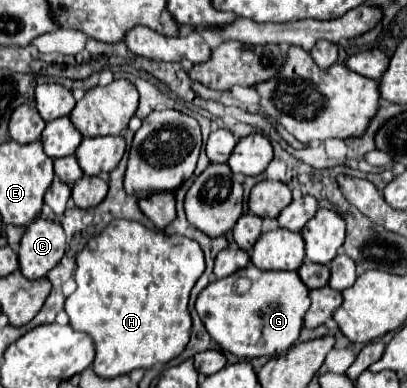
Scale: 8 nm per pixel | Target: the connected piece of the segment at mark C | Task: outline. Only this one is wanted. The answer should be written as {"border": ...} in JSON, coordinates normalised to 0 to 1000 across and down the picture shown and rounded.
{"border":[[[81,567],[47,629],[47,696],[66,722],[106,716],[160,655],[155,588],[130,567]]]}

